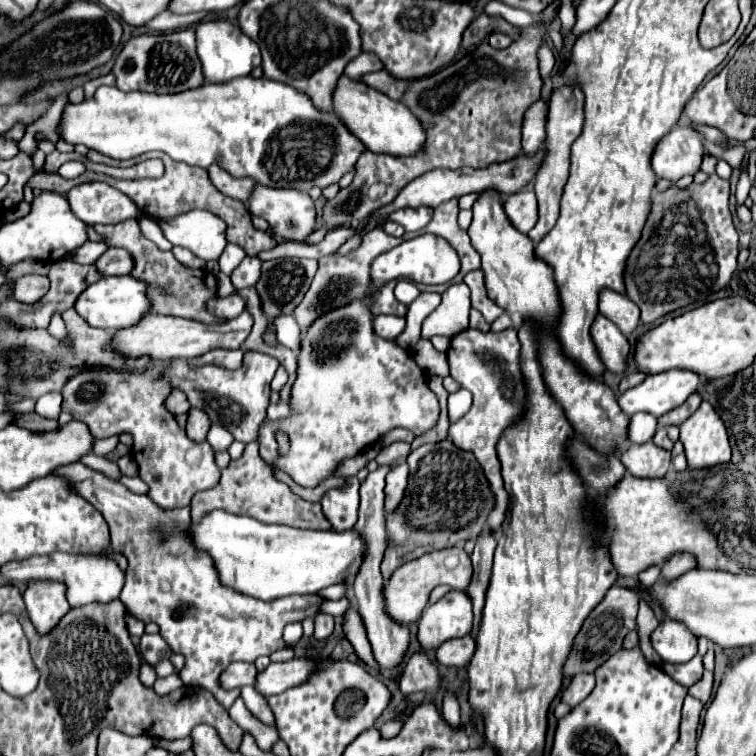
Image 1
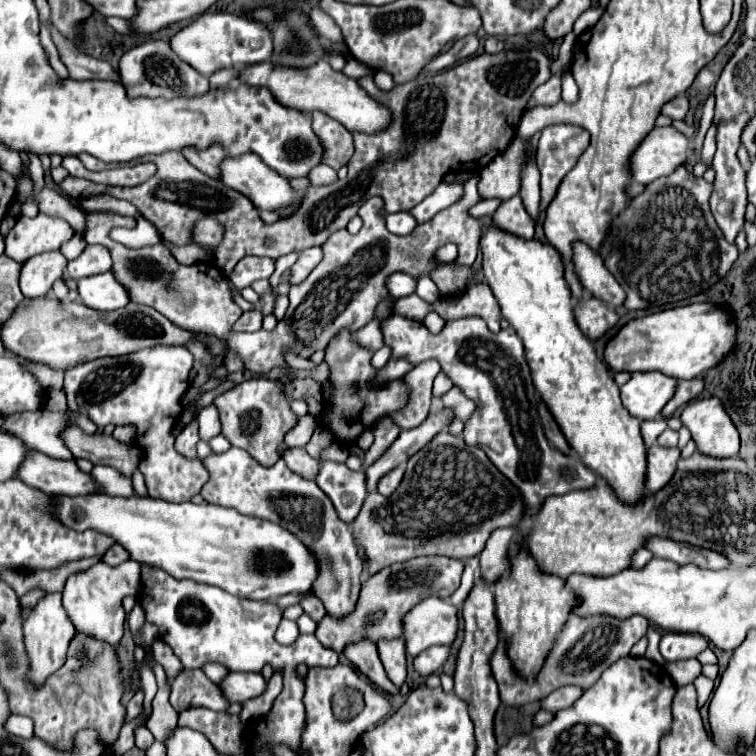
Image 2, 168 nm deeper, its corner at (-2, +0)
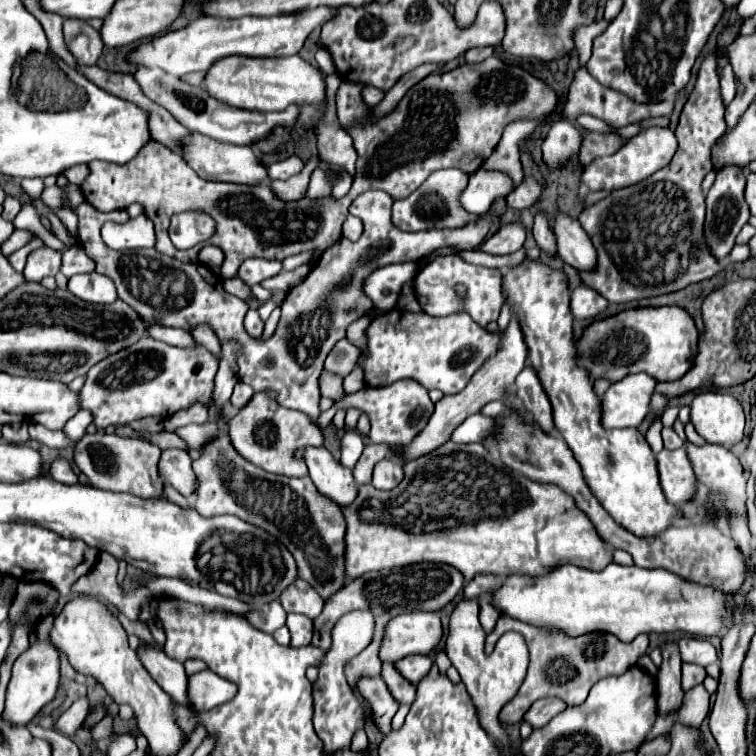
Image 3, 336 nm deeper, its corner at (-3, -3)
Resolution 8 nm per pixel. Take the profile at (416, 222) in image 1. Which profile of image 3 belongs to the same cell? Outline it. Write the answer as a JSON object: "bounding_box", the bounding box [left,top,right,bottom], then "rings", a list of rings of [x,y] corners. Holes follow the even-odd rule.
{"bounding_box":[460,169,514,213],"rings":[[[478,169],[470,175],[470,183],[460,195],[460,203],[468,211],[484,213],[496,197],[506,197],[512,189],[514,181],[510,179],[510,175],[504,175],[502,171]]]}

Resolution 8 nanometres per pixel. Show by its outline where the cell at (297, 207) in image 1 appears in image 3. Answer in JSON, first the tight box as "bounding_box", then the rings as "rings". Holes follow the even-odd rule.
{"bounding_box":[184,133,268,185],"rings":[[[194,133],[192,139],[188,139],[188,151],[184,151],[184,161],[202,177],[208,181],[228,181],[228,183],[244,183],[244,185],[256,185],[256,183],[268,183],[266,167],[260,163],[260,157],[252,147],[222,143],[210,137],[204,137],[200,133]]]}

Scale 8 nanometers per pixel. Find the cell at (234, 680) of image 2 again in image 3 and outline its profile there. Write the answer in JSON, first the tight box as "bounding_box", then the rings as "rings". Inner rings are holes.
{"bounding_box":[188,669,236,711],"rings":[[[210,669],[198,671],[188,677],[188,699],[202,707],[202,711],[214,709],[236,695],[236,685],[212,673]]]}

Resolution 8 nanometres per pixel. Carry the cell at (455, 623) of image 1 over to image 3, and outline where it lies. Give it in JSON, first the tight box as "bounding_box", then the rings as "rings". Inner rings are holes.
{"bounding_box":[380,611,442,663],"rings":[[[412,611],[390,619],[384,627],[380,661],[396,663],[408,655],[424,655],[438,647],[442,637],[440,613]]]}

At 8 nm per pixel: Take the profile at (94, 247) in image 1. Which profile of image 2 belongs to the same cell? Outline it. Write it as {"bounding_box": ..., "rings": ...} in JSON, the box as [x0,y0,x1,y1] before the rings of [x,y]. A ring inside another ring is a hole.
{"bounding_box":[61,236,87,260],"rings":[[[73,236],[67,244],[63,244],[61,254],[63,254],[67,260],[75,260],[85,248],[87,248],[87,242],[85,242],[81,236]]]}

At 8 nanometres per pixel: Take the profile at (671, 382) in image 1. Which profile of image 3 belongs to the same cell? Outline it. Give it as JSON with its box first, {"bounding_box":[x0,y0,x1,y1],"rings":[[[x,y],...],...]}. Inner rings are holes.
{"bounding_box":[600,373,656,429],"rings":[[[644,373],[628,375],[610,389],[600,399],[602,425],[606,429],[638,427],[650,411],[650,397],[656,389],[656,379]]]}

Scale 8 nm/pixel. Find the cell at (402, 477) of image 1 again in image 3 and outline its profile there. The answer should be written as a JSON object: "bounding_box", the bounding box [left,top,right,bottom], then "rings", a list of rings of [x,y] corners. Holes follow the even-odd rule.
{"bounding_box":[372,459,404,489],"rings":[[[382,459],[380,463],[376,463],[374,467],[374,477],[372,477],[372,485],[376,489],[394,489],[404,477],[402,471],[402,463],[398,463],[396,459]]]}

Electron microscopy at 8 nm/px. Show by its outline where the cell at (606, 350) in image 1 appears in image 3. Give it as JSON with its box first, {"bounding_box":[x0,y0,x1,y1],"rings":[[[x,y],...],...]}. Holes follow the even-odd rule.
{"bounding_box":[570,285,608,319],"rings":[[[578,285],[570,295],[570,309],[576,319],[596,319],[606,305],[608,301],[588,285]]]}

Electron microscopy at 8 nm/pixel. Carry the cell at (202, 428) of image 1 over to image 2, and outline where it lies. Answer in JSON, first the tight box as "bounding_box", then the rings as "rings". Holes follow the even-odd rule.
{"bounding_box":[175,422,199,458],"rings":[[[191,422],[185,426],[185,430],[177,436],[175,440],[175,448],[179,454],[187,456],[187,458],[195,458],[197,456],[197,442],[199,442],[199,432],[197,432],[197,422]]]}

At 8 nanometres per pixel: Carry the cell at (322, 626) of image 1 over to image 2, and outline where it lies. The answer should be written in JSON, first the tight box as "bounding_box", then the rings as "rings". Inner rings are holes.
{"bounding_box":[301,594,327,622],"rings":[[[309,594],[309,596],[301,602],[301,606],[303,606],[305,614],[309,614],[315,622],[319,622],[319,620],[327,614],[327,610],[325,610],[323,604],[321,604],[321,600],[319,600],[317,596],[313,596],[313,594]]]}

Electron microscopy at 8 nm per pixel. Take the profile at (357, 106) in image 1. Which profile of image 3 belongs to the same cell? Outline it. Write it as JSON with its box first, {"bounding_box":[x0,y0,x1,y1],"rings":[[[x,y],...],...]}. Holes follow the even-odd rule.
{"bounding_box":[204,55,324,111],"rings":[[[230,55],[218,59],[204,77],[204,89],[214,99],[248,109],[248,111],[284,111],[286,105],[318,105],[324,101],[324,75],[318,67],[306,63],[300,55],[290,57],[244,57],[244,55]]]}

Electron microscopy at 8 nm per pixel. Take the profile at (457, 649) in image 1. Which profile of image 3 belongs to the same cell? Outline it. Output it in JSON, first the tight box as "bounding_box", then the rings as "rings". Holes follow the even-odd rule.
{"bounding_box":[394,655,432,685],"rings":[[[410,655],[410,657],[396,661],[394,667],[400,675],[404,675],[404,679],[408,679],[412,685],[416,685],[430,671],[432,659],[428,655]]]}

